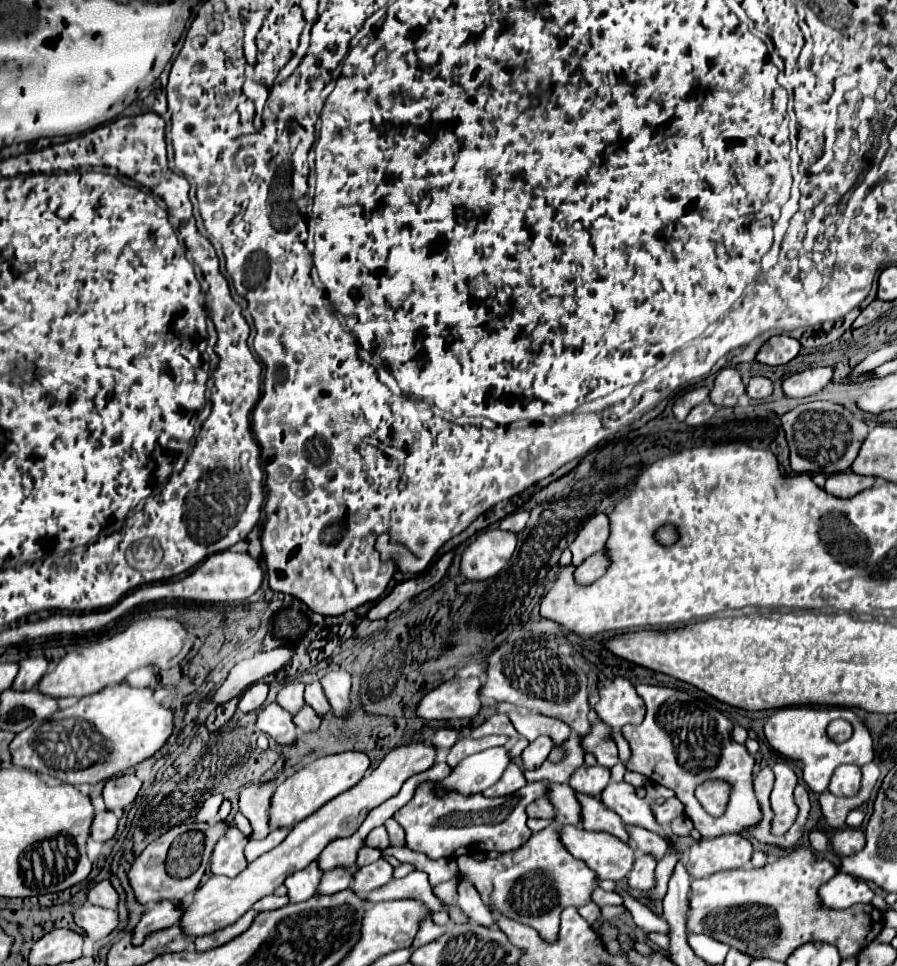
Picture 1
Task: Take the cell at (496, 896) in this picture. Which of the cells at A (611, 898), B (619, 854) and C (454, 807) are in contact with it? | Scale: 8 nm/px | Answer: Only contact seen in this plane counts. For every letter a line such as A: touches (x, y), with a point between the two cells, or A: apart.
A: touches (592, 893)
B: touches (576, 857)
C: touches (518, 846)

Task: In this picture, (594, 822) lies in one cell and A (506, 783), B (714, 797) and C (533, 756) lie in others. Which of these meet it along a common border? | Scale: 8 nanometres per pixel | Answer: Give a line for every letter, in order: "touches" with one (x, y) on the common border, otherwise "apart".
A: apart
B: apart
C: apart

